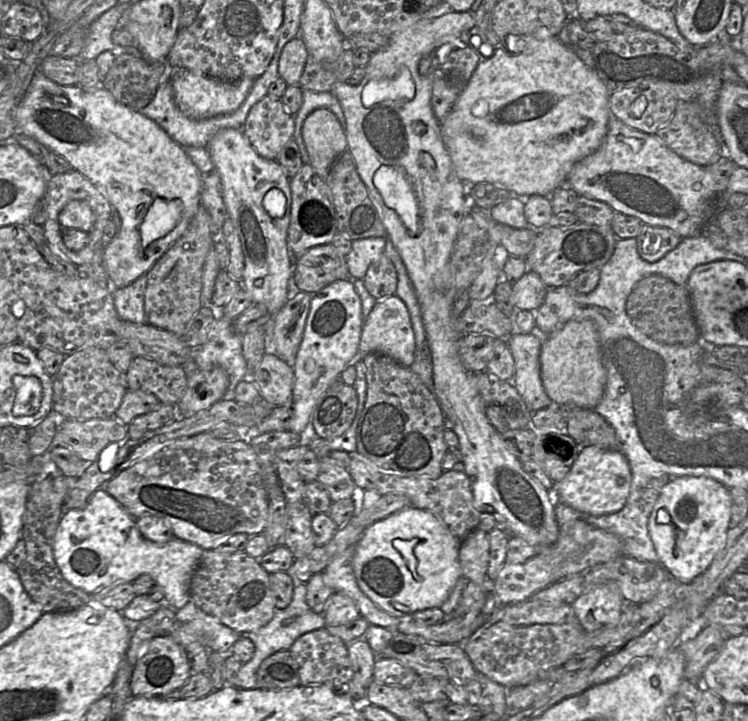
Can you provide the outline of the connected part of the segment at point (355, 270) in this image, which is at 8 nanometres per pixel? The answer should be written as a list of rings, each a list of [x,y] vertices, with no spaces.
[[[370,237],[352,240],[350,252],[345,257],[349,278],[363,279],[369,266],[384,255],[386,248],[384,237]]]

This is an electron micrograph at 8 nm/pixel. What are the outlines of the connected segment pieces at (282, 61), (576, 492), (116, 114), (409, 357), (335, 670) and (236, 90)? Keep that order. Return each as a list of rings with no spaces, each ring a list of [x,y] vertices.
[[[300,36],[285,44],[279,58],[278,73],[287,85],[299,84],[308,55],[306,45]]]
[[[595,445],[582,446],[568,474],[561,481],[554,482],[553,494],[564,504],[592,516],[602,516],[620,511],[630,495],[632,473],[630,464],[621,450],[606,449]]]
[[[40,69],[33,75],[30,85],[17,108],[16,122],[19,130],[35,138],[50,150],[64,157],[73,167],[85,176],[108,199],[115,213],[120,216],[121,225],[118,232],[103,248],[102,261],[104,269],[109,277],[112,288],[121,288],[129,285],[140,276],[147,274],[155,262],[173,245],[188,229],[192,218],[201,206],[201,182],[199,172],[187,155],[185,148],[176,143],[155,121],[141,114],[119,101],[105,89],[82,88],[79,85],[63,86],[48,79]]]
[[[396,295],[377,300],[377,303],[365,319],[359,351],[350,365],[360,362],[371,353],[383,354],[400,365],[409,368],[415,359],[415,336],[410,320],[410,315],[405,303]]]
[[[323,627],[298,637],[289,650],[298,665],[300,685],[324,683],[331,685],[338,693],[349,693],[354,671],[349,659],[347,646],[341,638],[330,634]]]
[[[175,69],[171,75],[173,97],[179,109],[188,117],[205,119],[236,110],[246,99],[254,83],[252,78],[220,81],[200,75],[188,69]]]

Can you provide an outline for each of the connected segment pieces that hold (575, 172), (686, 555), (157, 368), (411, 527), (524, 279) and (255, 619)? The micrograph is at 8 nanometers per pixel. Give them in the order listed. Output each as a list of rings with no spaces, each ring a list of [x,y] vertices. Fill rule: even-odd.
[[[611,115],[606,137],[598,150],[575,164],[566,185],[580,196],[607,203],[615,212],[639,218],[644,224],[665,227],[682,238],[700,233],[714,213],[714,180],[706,167],[683,159],[655,134],[633,129]]]
[[[672,477],[660,492],[654,508],[648,517],[649,535],[659,563],[669,577],[683,583],[690,583],[702,575],[711,565],[716,554],[725,546],[730,529],[732,498],[730,489],[708,477]]]
[[[142,356],[133,357],[125,375],[127,389],[150,392],[164,404],[176,405],[186,388],[182,366],[164,365]]]
[[[409,505],[370,525],[355,545],[352,567],[361,591],[380,609],[402,617],[428,608],[440,608],[462,571],[458,541],[432,512]]]
[[[528,270],[512,285],[511,302],[514,309],[537,310],[542,305],[547,290],[539,274]]]
[[[246,551],[204,554],[191,581],[190,596],[203,611],[239,633],[249,633],[265,626],[273,618],[276,606],[270,588],[270,574]]]

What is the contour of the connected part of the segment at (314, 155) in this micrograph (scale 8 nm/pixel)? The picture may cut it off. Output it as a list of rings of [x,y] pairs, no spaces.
[[[319,108],[303,122],[302,137],[311,166],[325,180],[336,159],[347,150],[345,129],[333,112]]]

